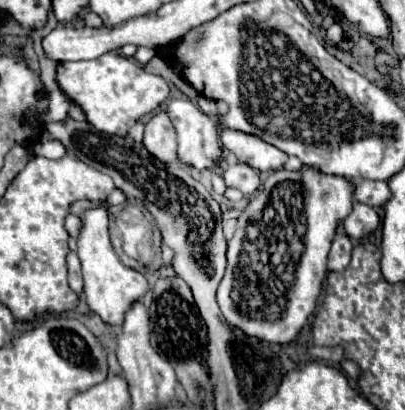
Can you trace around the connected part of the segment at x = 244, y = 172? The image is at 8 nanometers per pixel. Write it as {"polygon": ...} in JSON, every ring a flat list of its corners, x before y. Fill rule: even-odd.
{"polygon":[[235,164,235,166,229,166,225,172,223,172,223,178,225,178,225,184,227,186,233,186,233,188,239,188,243,194,247,196,253,196,259,186,261,186,261,180,259,180,259,174,247,166,247,164]]}

